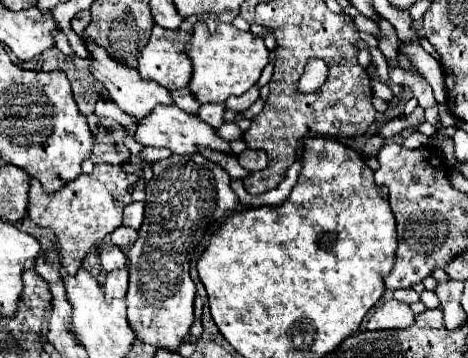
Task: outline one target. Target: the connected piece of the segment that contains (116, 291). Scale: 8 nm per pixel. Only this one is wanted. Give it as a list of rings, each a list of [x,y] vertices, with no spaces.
[[[127,266],[107,274],[107,282],[103,284],[103,290],[105,290],[105,298],[109,302],[113,298],[125,298],[125,294],[127,294],[127,276],[129,276]]]

